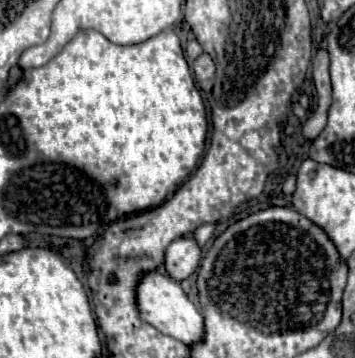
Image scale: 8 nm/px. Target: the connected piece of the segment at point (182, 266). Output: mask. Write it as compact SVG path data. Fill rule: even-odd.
M180 237L168 245L164 257L164 269L174 281L188 279L196 271L200 257L202 251L198 243L192 237Z

